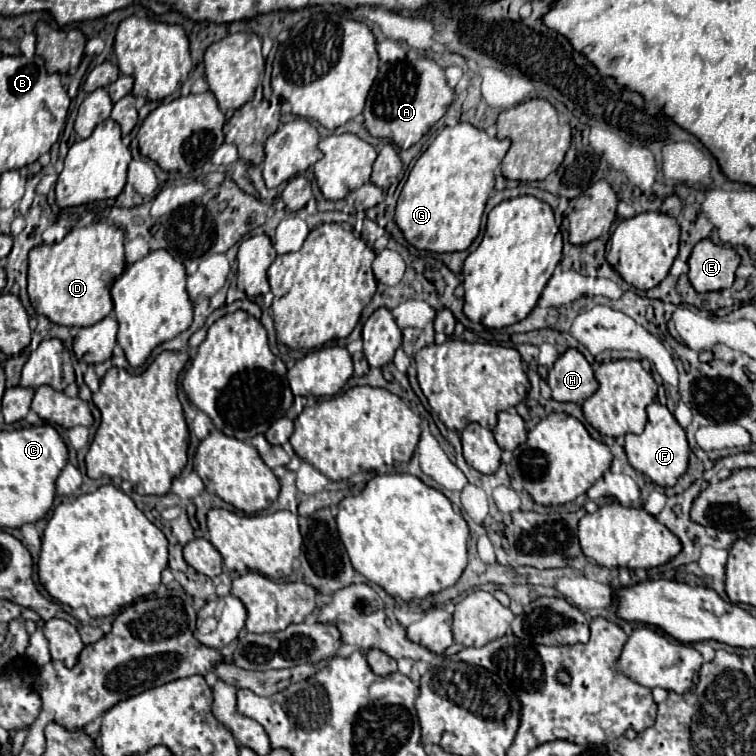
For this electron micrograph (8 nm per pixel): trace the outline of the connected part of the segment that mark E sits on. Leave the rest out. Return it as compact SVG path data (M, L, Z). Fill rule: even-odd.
M703 239L691 253L689 281L699 293L721 291L733 285L735 269L741 257L731 247L719 247L711 239Z

